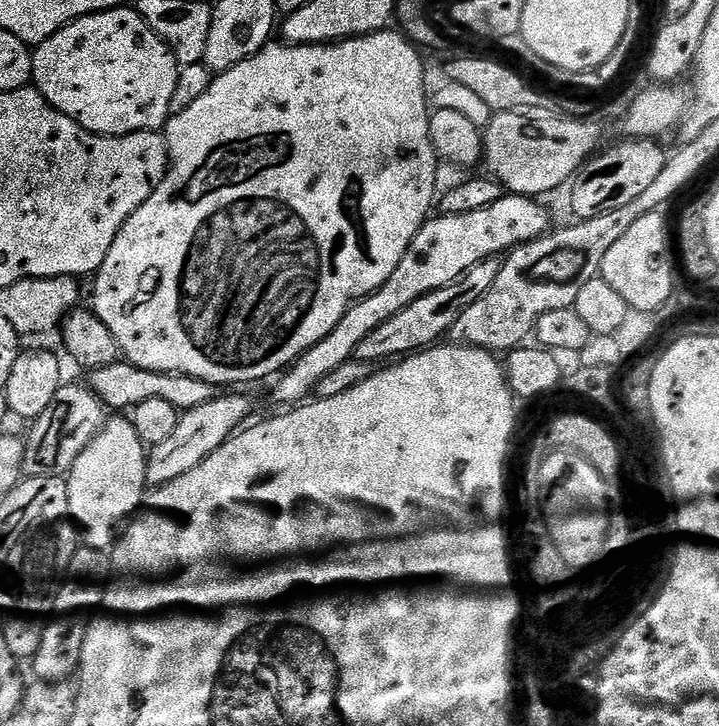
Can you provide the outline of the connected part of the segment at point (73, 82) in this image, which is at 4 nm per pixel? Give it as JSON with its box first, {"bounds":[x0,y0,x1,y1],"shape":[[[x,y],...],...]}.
{"bounds":[32,6,181,136],"shape":[[[132,6],[111,8],[105,12],[80,16],[76,20],[70,21],[65,28],[59,28],[53,36],[46,38],[46,42],[35,45],[32,54],[32,84],[46,98],[46,102],[50,102],[50,106],[54,106],[62,114],[66,114],[66,118],[78,122],[78,126],[99,136],[125,136],[131,132],[155,132],[163,129],[164,125],[168,123],[170,98],[174,98],[174,86],[178,86],[180,69],[181,65],[176,63],[174,54],[166,46],[166,42],[162,42],[162,38],[158,38],[158,34],[154,34],[154,30],[150,30],[150,26],[146,26],[144,19]]]}

